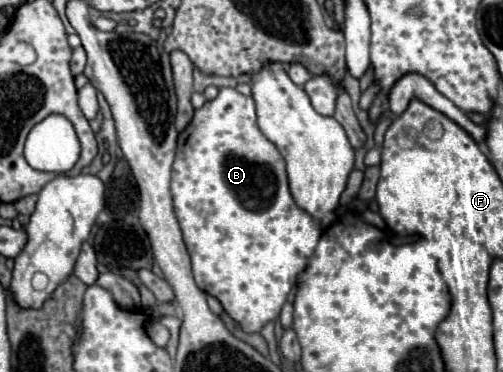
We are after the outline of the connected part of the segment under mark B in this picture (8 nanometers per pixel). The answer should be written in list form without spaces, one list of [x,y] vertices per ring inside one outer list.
[[[221,88],[215,100],[209,100],[195,110],[191,124],[177,140],[171,194],[197,286],[215,296],[245,332],[261,332],[267,322],[279,316],[281,306],[285,304],[297,274],[305,268],[305,260],[313,254],[323,228],[291,198],[285,160],[277,146],[261,134],[251,96],[243,96],[235,88]]]

